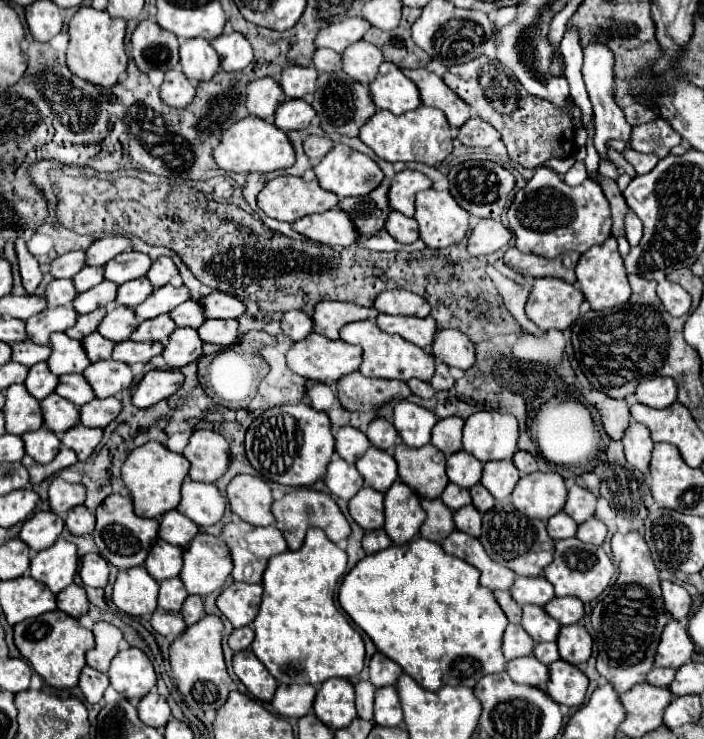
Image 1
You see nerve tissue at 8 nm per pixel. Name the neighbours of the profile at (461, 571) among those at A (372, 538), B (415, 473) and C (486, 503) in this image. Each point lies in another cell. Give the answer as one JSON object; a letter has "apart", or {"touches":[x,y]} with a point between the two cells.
{"A":{"touches":[379,551]},"B":"apart","C":"apart"}

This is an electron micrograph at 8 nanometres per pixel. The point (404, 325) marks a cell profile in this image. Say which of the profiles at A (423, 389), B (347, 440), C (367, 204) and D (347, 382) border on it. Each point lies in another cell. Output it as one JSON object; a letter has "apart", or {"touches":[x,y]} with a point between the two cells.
{"A":"apart","B":"apart","C":"apart","D":"apart"}

